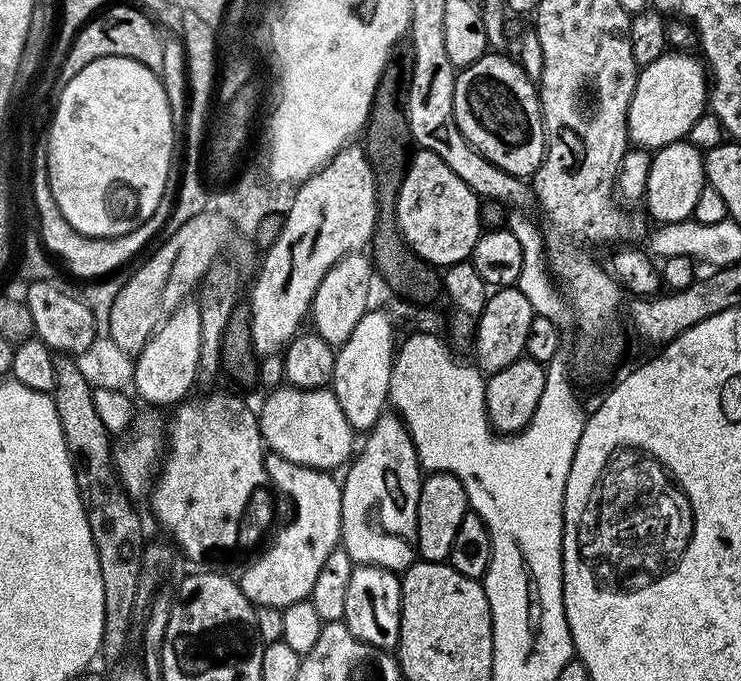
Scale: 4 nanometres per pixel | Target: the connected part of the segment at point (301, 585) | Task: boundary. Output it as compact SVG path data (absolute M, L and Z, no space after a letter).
M275 454L265 455L264 465L275 495L292 507L292 517L288 524L275 529L264 551L238 576L238 583L242 594L253 606L261 604L285 609L294 602L311 597L318 570L322 570L322 562L326 562L326 558L330 558L330 554L341 543L341 485L337 477L335 480L332 477L335 475L327 471L296 465Z

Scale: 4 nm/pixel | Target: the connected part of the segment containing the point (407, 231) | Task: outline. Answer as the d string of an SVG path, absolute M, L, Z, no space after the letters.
M423 150L417 151L417 153L413 160L411 157L410 163L407 165L402 190L398 194L396 203L396 217L400 223L400 233L421 260L426 260L433 266L465 263L471 257L482 231L481 201L476 193L470 190L470 186L466 186L466 182L462 182L462 178L458 178L458 174L454 174L454 170L450 170L450 166L446 166L446 162L442 162L442 158L438 158L438 154Z

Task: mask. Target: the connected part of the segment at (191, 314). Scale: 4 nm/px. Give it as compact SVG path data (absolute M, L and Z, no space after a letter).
M185 302L177 306L174 314L170 314L170 318L157 328L143 350L135 357L134 367L131 369L131 387L135 395L140 395L148 404L179 405L197 383L200 337L201 319L198 304Z

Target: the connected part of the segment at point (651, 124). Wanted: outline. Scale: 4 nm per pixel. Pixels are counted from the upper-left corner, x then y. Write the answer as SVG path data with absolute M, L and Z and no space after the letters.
M668 50L654 62L639 69L634 98L628 111L628 139L633 145L655 150L685 139L690 126L694 126L694 122L698 122L698 118L709 107L710 76L705 65L699 59L696 61L694 57L695 55L687 52Z

